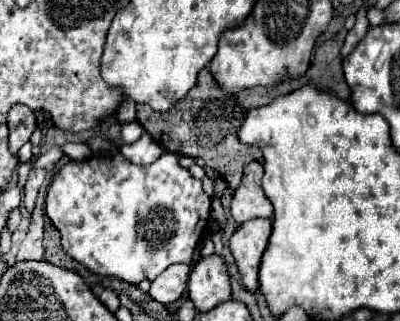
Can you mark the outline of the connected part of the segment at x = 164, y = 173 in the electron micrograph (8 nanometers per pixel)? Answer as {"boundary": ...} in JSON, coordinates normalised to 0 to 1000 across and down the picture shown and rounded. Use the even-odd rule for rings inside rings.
{"boundary":[[[410,470],[400,483],[395,502],[375,508],[375,514],[335,514],[325,508],[305,477],[295,483],[280,483],[280,489],[225,489],[225,495],[210,495],[210,502],[170,502],[140,545],[140,558],[130,564],[130,576],[120,583],[120,601],[115,601],[115,670],[125,676],[125,688],[135,695],[135,707],[150,720],[150,745],[155,745],[155,769],[160,769],[160,788],[180,807],[190,807],[195,819],[215,826],[230,850],[240,857],[265,857],[265,863],[290,863],[290,869],[305,869],[315,882],[330,882],[330,888],[345,888],[355,869],[365,875],[385,875],[415,832],[435,826],[435,819],[465,819],[475,826],[480,819],[480,801],[485,801],[485,782],[490,782],[490,757],[495,745],[505,738],[510,726],[510,707],[525,682],[525,614],[510,601],[505,589],[505,564],[500,558],[485,558],[470,526],[450,520],[445,514],[445,489],[440,477],[425,477],[425,470]]]}

